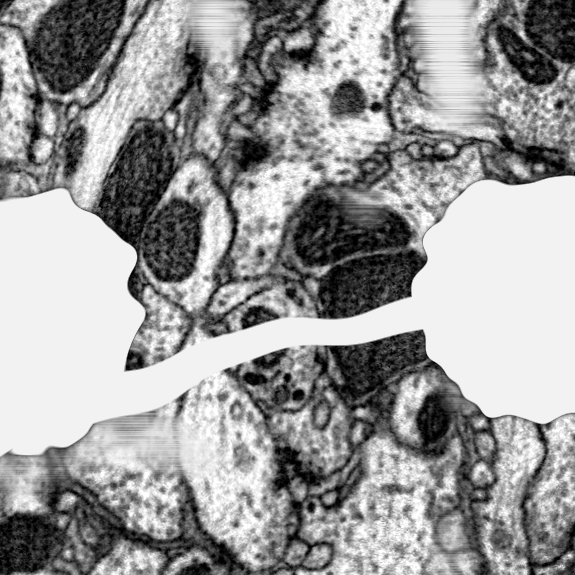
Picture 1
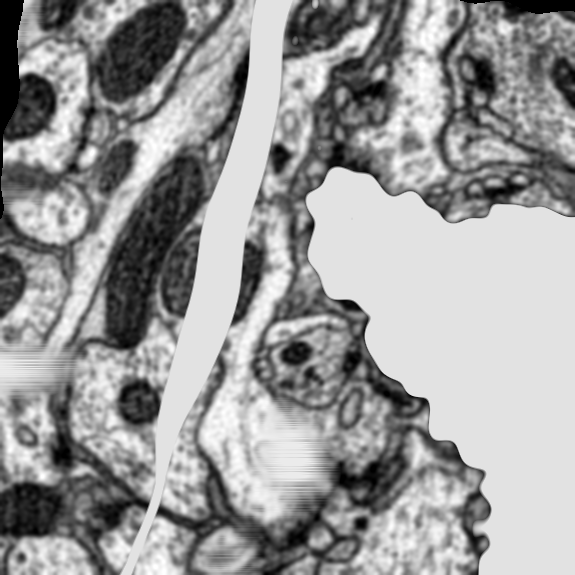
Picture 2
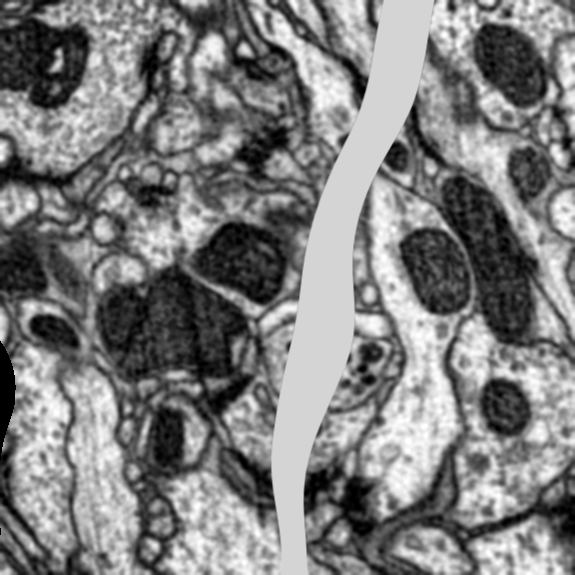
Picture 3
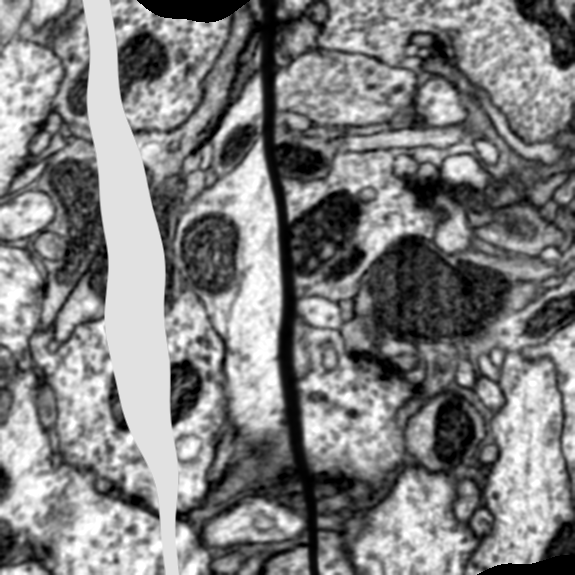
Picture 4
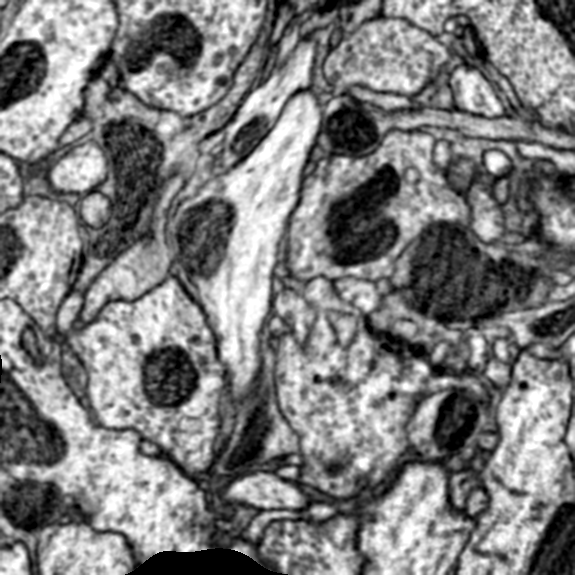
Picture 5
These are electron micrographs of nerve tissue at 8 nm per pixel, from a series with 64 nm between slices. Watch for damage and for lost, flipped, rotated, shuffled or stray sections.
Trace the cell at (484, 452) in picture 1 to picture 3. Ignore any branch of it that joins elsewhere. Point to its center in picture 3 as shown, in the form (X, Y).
(127, 429)

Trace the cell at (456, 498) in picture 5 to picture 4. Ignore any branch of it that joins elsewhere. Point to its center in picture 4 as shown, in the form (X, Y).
(469, 496)

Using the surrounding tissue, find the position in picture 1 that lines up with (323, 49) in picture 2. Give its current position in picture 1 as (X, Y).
(251, 4)

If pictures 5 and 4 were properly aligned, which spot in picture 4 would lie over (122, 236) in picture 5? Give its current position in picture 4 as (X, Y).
(84, 266)

